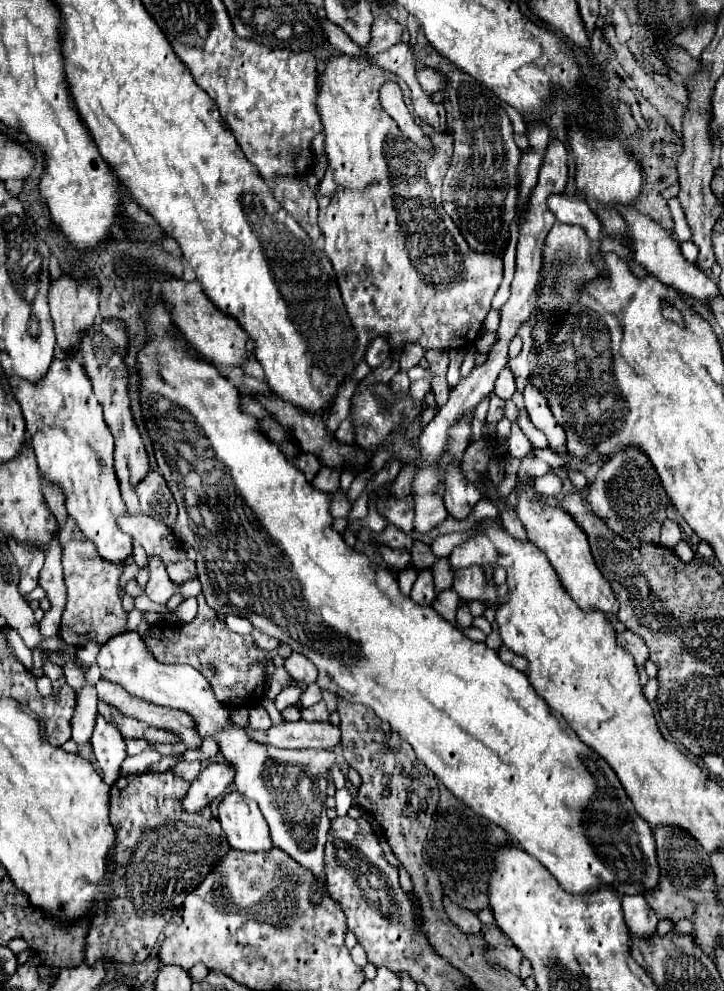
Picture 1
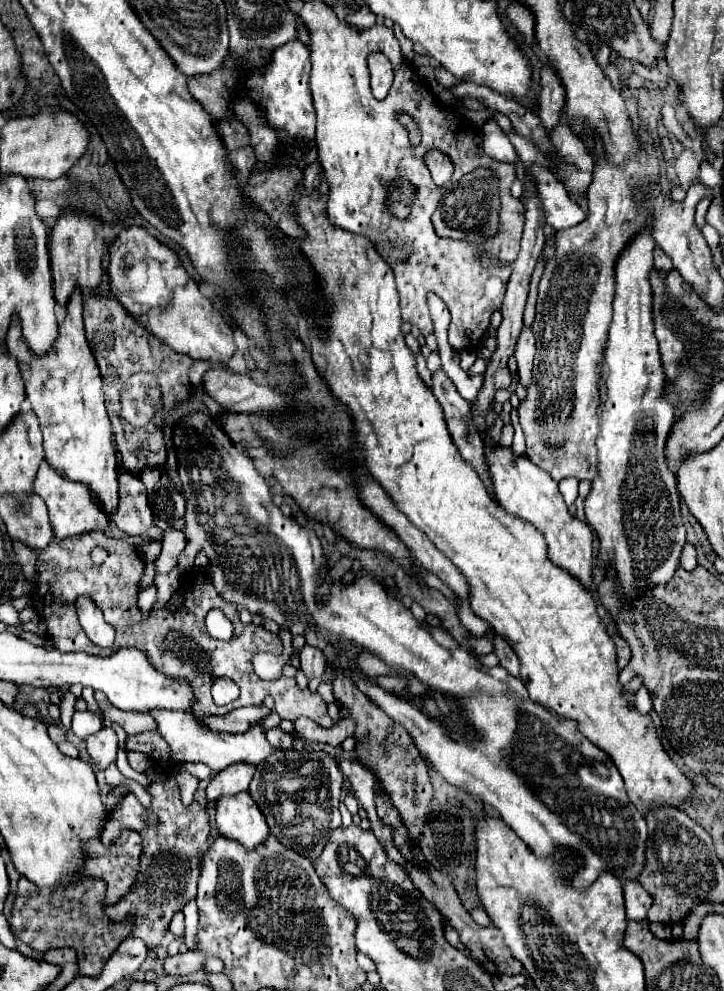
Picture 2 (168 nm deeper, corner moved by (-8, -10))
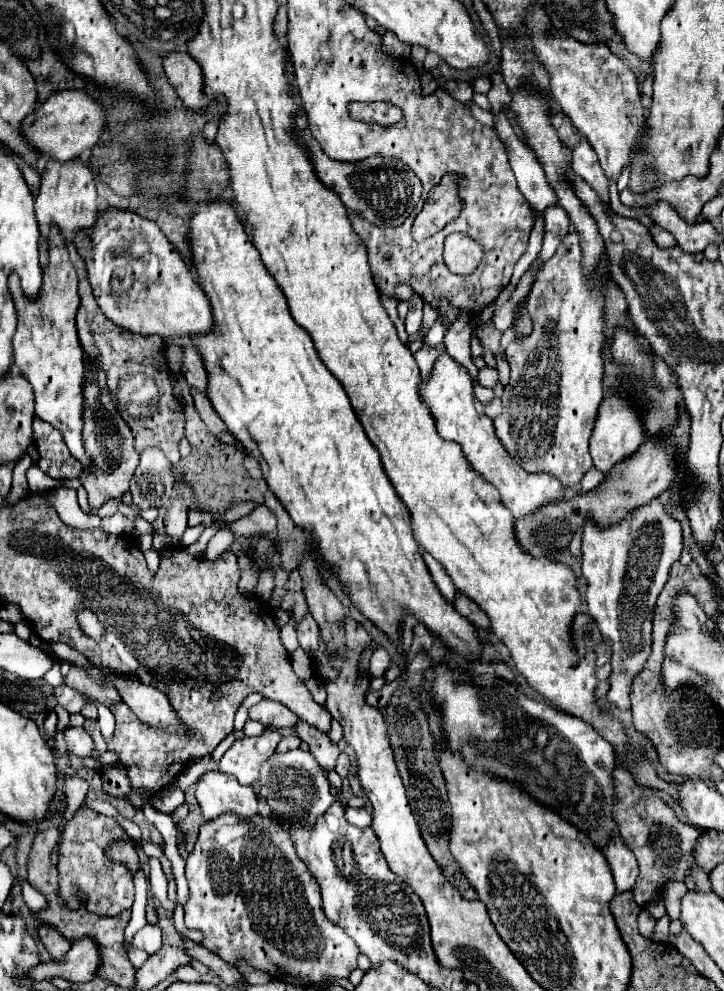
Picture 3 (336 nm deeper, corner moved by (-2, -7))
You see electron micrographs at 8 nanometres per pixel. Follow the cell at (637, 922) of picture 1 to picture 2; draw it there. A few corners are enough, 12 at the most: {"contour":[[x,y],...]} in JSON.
{"contour":[[637,879],[625,881],[627,919],[645,919],[651,895]]}

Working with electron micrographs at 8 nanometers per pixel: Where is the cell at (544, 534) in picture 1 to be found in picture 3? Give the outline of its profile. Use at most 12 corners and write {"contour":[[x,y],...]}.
{"contour":[[443,354],[421,396],[439,436],[463,448],[517,520],[565,498],[555,476],[519,468]]}

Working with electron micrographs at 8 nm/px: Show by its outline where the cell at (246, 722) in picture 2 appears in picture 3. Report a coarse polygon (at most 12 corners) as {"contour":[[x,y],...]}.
{"contour":[[263,698],[249,708],[249,718],[275,730],[299,724],[287,706]]}

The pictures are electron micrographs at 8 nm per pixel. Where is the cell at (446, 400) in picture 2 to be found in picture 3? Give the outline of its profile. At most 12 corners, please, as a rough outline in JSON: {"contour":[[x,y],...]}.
{"contour":[[425,344],[419,352],[413,354],[423,380],[431,376],[435,360],[445,346],[435,348]]}

